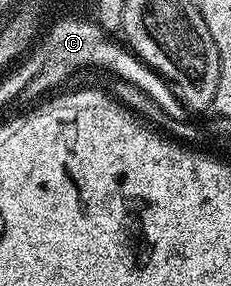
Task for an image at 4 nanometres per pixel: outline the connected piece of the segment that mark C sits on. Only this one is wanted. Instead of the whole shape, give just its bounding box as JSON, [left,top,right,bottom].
[17,17,183,120]

